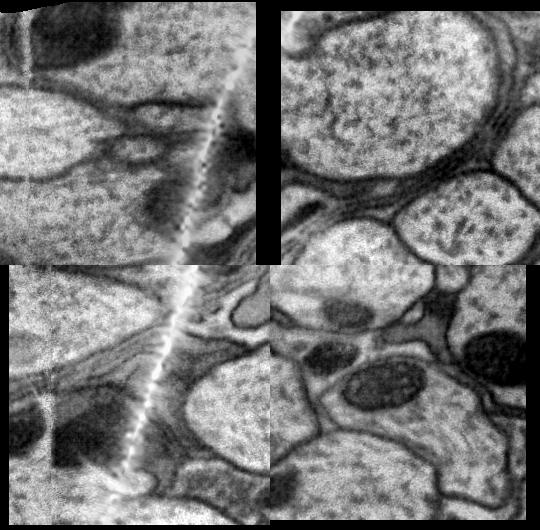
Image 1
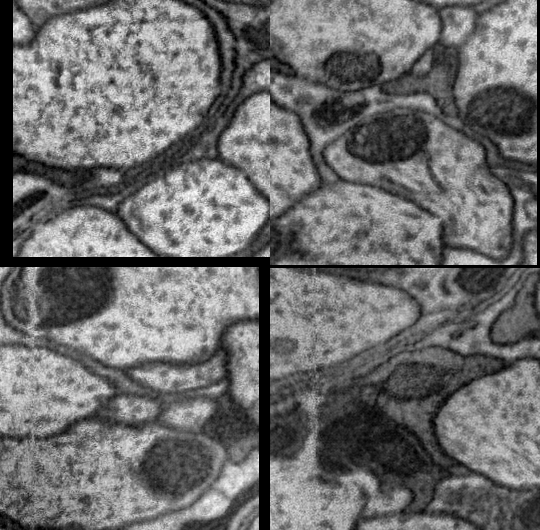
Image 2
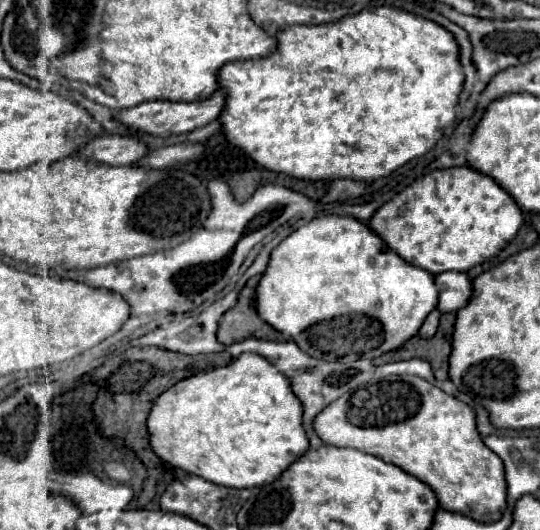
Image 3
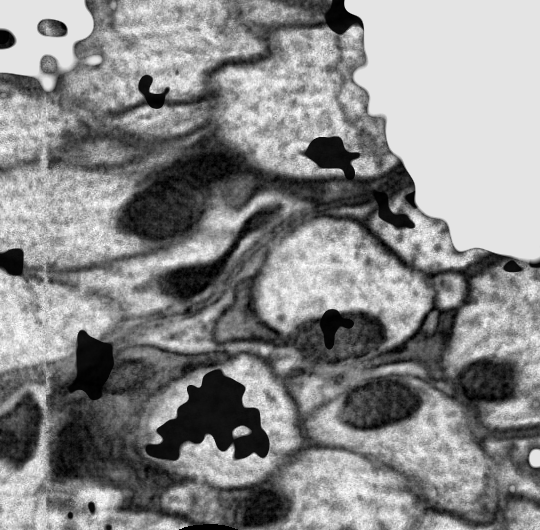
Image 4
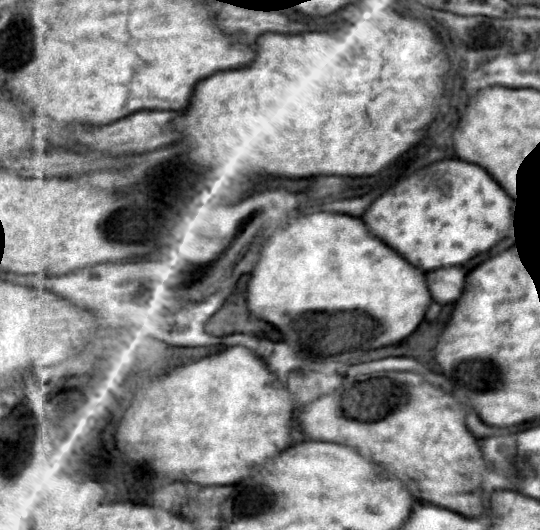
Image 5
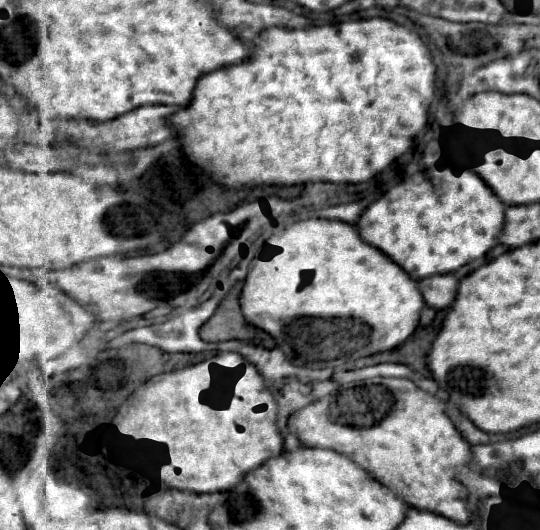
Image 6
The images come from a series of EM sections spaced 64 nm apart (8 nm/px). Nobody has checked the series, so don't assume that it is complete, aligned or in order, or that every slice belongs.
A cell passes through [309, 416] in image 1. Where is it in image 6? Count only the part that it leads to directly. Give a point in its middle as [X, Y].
[195, 430]

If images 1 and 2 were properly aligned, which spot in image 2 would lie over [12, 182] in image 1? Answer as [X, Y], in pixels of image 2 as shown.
[17, 440]

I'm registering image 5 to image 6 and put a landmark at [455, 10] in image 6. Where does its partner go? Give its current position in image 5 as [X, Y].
[459, 4]

